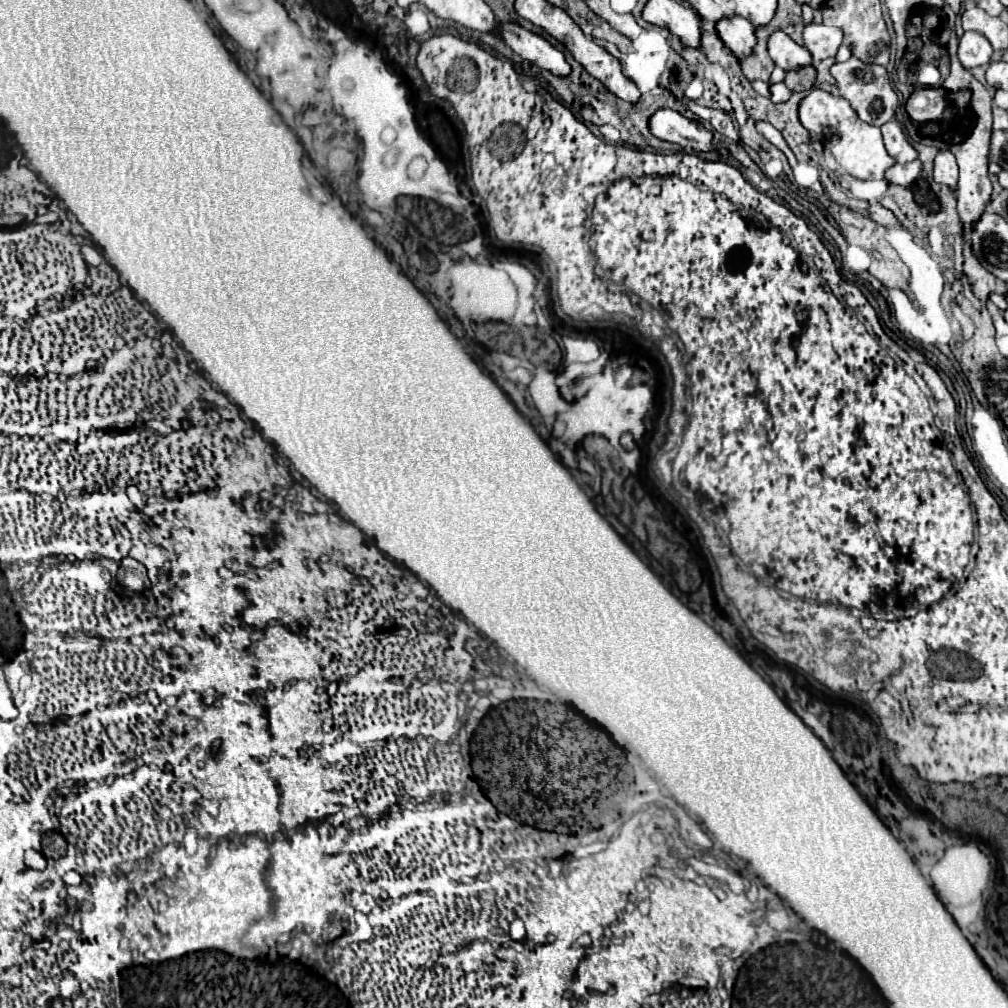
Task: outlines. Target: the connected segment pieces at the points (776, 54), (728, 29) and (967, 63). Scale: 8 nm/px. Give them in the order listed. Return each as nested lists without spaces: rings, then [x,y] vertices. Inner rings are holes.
[[[773,34],[769,38],[769,54],[773,58],[773,62],[783,68],[785,72],[789,70],[799,70],[799,68],[805,68],[805,66],[811,66],[813,60],[811,60],[811,54],[805,46],[799,46],[795,44],[791,38],[785,38],[785,34]]]
[[[725,18],[725,22],[717,24],[719,38],[725,42],[725,46],[735,54],[735,58],[753,56],[757,36],[755,26],[745,18]]]
[[[965,32],[959,40],[959,60],[965,68],[975,68],[991,62],[991,44],[989,40],[979,32]]]

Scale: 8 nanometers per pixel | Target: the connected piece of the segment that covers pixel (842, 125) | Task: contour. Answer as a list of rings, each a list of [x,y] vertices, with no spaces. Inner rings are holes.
[[[813,88],[799,106],[799,120],[807,130],[817,134],[817,138],[833,154],[837,164],[857,180],[883,180],[885,170],[895,164],[895,158],[891,158],[883,146],[881,130],[877,126],[861,122],[861,118],[845,98],[835,98],[821,88]]]

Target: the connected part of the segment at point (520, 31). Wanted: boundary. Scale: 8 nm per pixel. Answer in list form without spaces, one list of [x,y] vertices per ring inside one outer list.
[[[503,22],[501,32],[503,32],[505,44],[511,46],[513,52],[519,54],[521,58],[537,64],[543,70],[549,70],[555,76],[571,74],[571,66],[567,64],[563,52],[553,48],[545,38],[511,22]]]

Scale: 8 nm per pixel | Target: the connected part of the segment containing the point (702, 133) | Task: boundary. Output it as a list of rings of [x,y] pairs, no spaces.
[[[657,110],[649,120],[651,134],[675,142],[681,148],[691,148],[693,152],[711,152],[713,146],[713,132],[709,132],[699,120],[689,120],[675,110]]]

